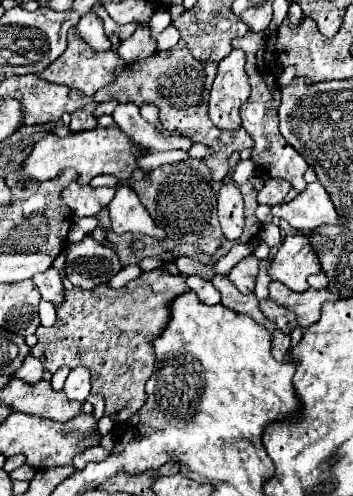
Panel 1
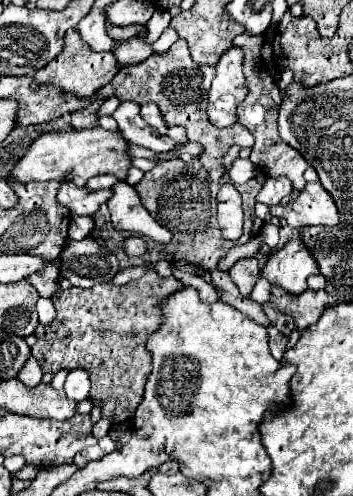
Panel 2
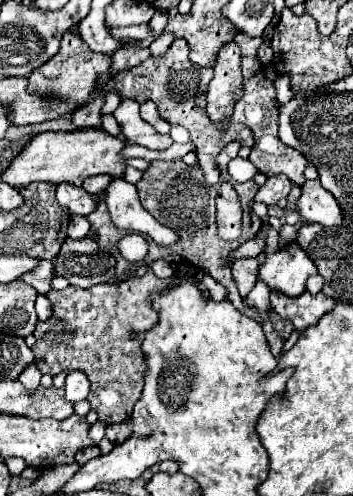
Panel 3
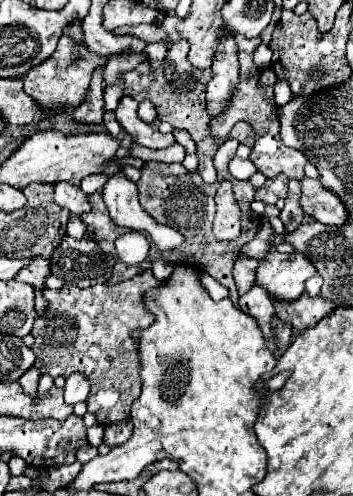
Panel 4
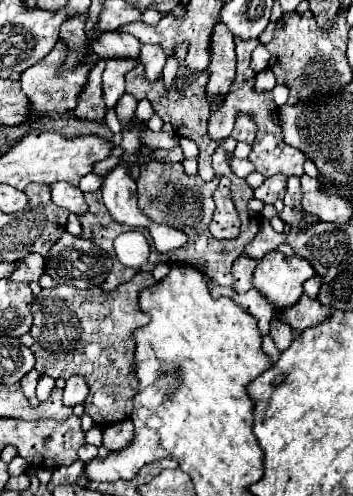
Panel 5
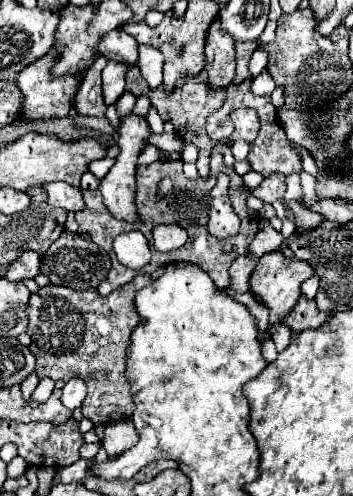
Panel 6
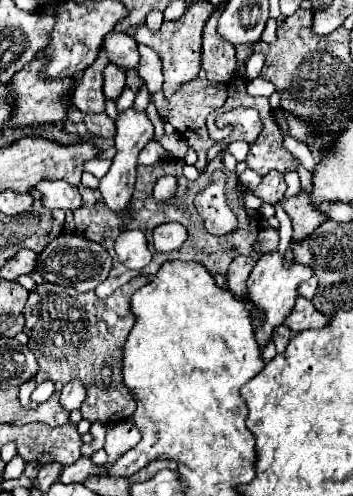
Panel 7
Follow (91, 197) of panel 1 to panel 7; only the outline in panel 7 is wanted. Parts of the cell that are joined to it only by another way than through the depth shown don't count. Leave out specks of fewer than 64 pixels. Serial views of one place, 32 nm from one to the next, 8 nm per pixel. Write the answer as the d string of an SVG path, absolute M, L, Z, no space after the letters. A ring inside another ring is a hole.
M42 180L36 188L42 192L42 196L44 196L42 202L50 210L54 210L54 208L76 210L76 208L82 206L82 198L80 198L78 188L76 186L70 186L64 180L54 180L54 182Z

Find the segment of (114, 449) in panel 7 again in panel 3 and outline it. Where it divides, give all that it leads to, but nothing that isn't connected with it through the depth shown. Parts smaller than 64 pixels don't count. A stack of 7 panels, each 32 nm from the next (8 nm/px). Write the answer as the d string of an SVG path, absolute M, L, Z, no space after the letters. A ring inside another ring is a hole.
M128 420L128 422L122 422L122 424L112 424L112 426L108 426L108 430L105 431L105 436L110 438L114 444L122 444L130 434L132 434L132 424L130 424L130 420Z

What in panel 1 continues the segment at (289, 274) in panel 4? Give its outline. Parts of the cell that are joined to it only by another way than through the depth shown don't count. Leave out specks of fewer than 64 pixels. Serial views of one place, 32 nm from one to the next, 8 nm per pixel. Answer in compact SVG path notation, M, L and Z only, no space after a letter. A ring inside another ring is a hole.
M292 232L284 238L272 266L270 278L280 280L294 292L308 290L306 278L310 274L320 274L320 260L310 244L310 232Z

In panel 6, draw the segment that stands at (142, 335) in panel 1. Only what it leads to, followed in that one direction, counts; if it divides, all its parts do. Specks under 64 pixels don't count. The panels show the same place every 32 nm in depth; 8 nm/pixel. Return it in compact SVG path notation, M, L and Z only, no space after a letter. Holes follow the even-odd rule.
M138 274L132 282L120 286L108 296L100 296L96 288L78 292L68 286L46 286L40 288L38 294L32 294L28 304L28 334L32 336L30 350L36 356L36 372L38 378L52 378L52 380L70 380L74 376L80 376L88 386L86 402L82 404L82 414L90 418L94 424L114 424L124 418L130 418L134 412L134 400L132 400L132 386L128 384L128 378L124 376L126 370L126 350L132 330L142 324L142 316L134 308L134 296L136 290L152 284L150 274Z

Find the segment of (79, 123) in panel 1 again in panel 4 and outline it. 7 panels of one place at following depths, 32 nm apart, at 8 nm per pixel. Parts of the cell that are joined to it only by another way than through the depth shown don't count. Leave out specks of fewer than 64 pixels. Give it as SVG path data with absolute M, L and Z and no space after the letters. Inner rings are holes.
M98 68L92 76L92 84L86 100L72 112L72 118L78 124L102 124L102 116L104 116L102 108L104 108L104 84L102 84L102 72Z

